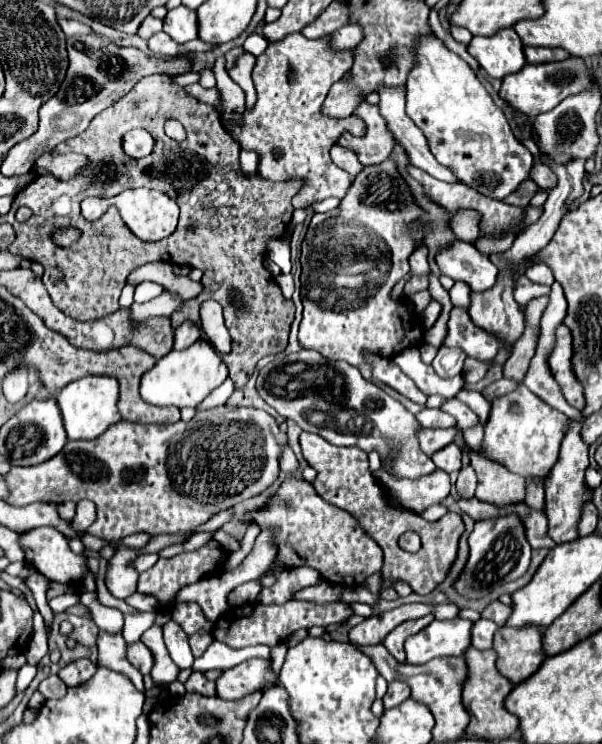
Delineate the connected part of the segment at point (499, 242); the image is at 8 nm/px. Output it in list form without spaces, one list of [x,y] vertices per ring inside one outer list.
[[[509,234],[501,239],[489,239],[486,237],[479,237],[476,240],[475,247],[480,252],[486,255],[498,252],[501,253],[507,251],[512,246],[514,239],[514,234]]]

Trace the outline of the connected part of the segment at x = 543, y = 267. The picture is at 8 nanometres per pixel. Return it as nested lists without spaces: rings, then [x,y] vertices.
[[[537,264],[535,268],[531,268],[531,272],[527,272],[527,278],[545,286],[551,286],[555,282],[553,278],[553,270],[547,264]]]

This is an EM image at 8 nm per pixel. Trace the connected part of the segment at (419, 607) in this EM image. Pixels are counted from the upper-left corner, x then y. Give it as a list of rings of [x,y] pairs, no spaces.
[[[401,604],[393,610],[365,618],[363,622],[359,622],[357,626],[353,626],[349,630],[349,638],[351,638],[351,642],[355,642],[359,646],[375,646],[375,644],[381,644],[383,638],[401,622],[411,620],[411,618],[421,618],[421,616],[433,614],[433,612],[435,612],[435,608],[429,604]]]

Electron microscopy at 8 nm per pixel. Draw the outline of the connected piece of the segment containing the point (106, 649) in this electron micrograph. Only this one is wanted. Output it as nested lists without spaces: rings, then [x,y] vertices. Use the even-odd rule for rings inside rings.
[[[99,632],[97,646],[99,646],[99,662],[97,662],[99,666],[123,672],[125,676],[129,676],[129,680],[135,684],[137,690],[143,690],[141,672],[137,672],[137,668],[133,668],[133,664],[125,660],[125,640],[121,634],[111,636],[107,632]]]

